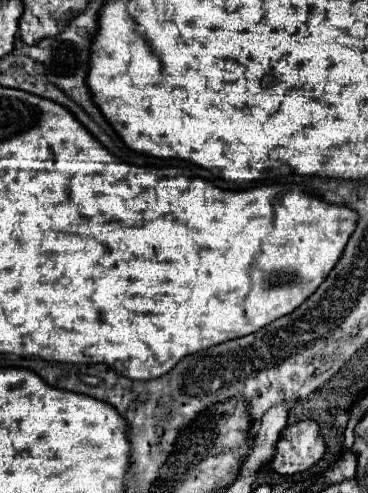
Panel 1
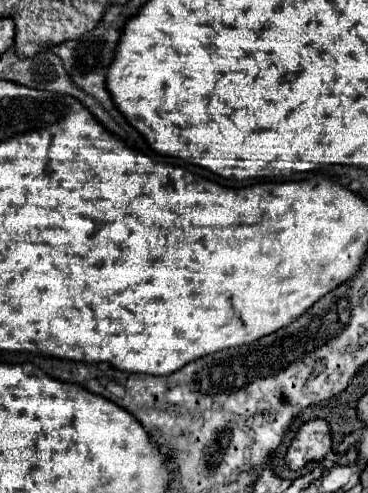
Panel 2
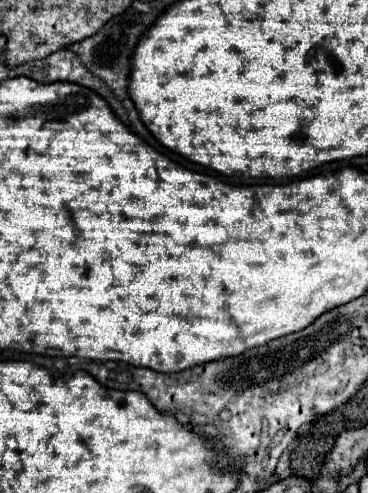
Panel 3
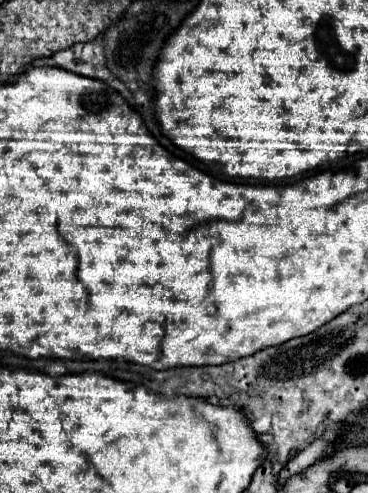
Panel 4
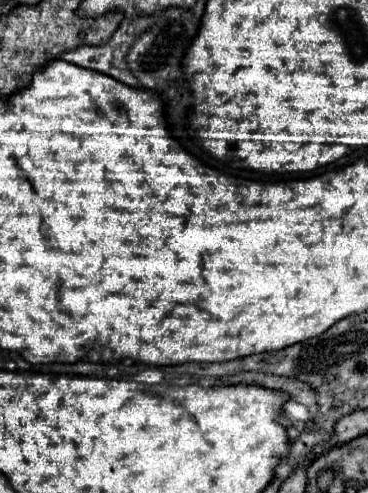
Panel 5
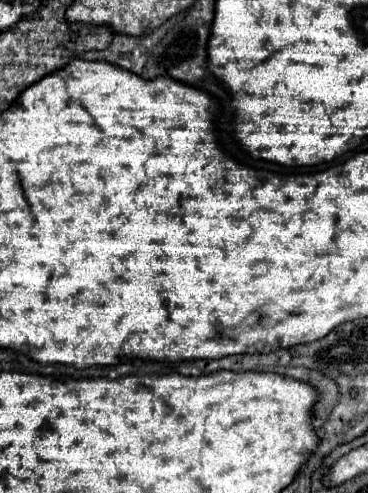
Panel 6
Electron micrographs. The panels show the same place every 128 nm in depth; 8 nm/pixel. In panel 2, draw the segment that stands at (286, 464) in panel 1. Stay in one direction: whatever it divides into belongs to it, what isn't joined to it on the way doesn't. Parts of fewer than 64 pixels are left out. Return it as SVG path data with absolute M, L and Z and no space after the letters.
M326 420L306 422L288 446L286 464L290 470L300 470L312 460L322 464L322 468L332 468L338 460L338 456L332 452L332 436Z

